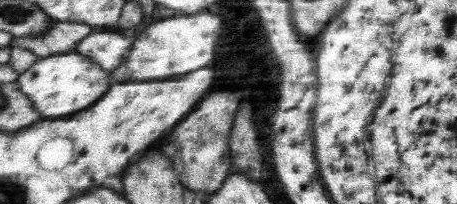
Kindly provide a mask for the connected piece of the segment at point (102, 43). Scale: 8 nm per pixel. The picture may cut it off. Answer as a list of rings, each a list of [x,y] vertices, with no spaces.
[[[91,32],[73,49],[78,54],[92,58],[106,72],[113,71],[125,57],[132,44],[118,32]]]

